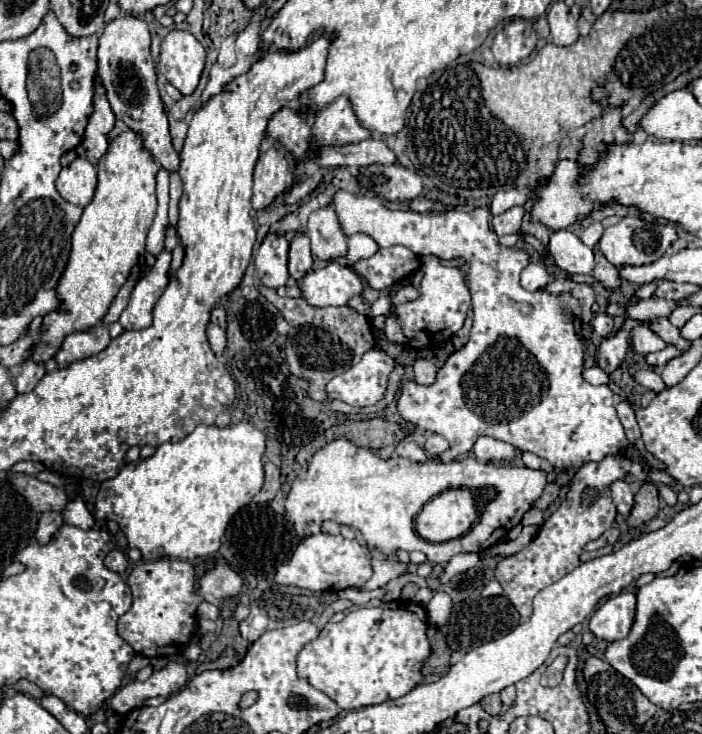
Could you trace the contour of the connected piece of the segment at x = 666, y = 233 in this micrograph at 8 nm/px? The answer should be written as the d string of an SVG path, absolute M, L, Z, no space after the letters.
M626 216L616 226L610 226L604 230L604 236L600 238L598 248L606 256L606 260L610 264L614 264L616 268L642 266L642 264L650 264L650 262L656 262L658 258L662 258L674 240L676 240L676 230L672 224L646 222L642 218Z

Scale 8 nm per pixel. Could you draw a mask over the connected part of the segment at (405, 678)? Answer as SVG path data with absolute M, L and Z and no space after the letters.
M410 600L352 610L342 622L328 622L320 636L298 652L298 676L330 696L342 710L356 710L400 698L424 680L422 668L432 652L426 628L426 610Z

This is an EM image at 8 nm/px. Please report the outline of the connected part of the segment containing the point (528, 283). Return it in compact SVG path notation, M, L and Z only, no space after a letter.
M528 264L520 274L520 286L524 290L542 290L552 280L554 276L548 274L546 266L542 264Z

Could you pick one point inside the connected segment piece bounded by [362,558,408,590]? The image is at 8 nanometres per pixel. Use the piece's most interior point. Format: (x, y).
(384, 570)

